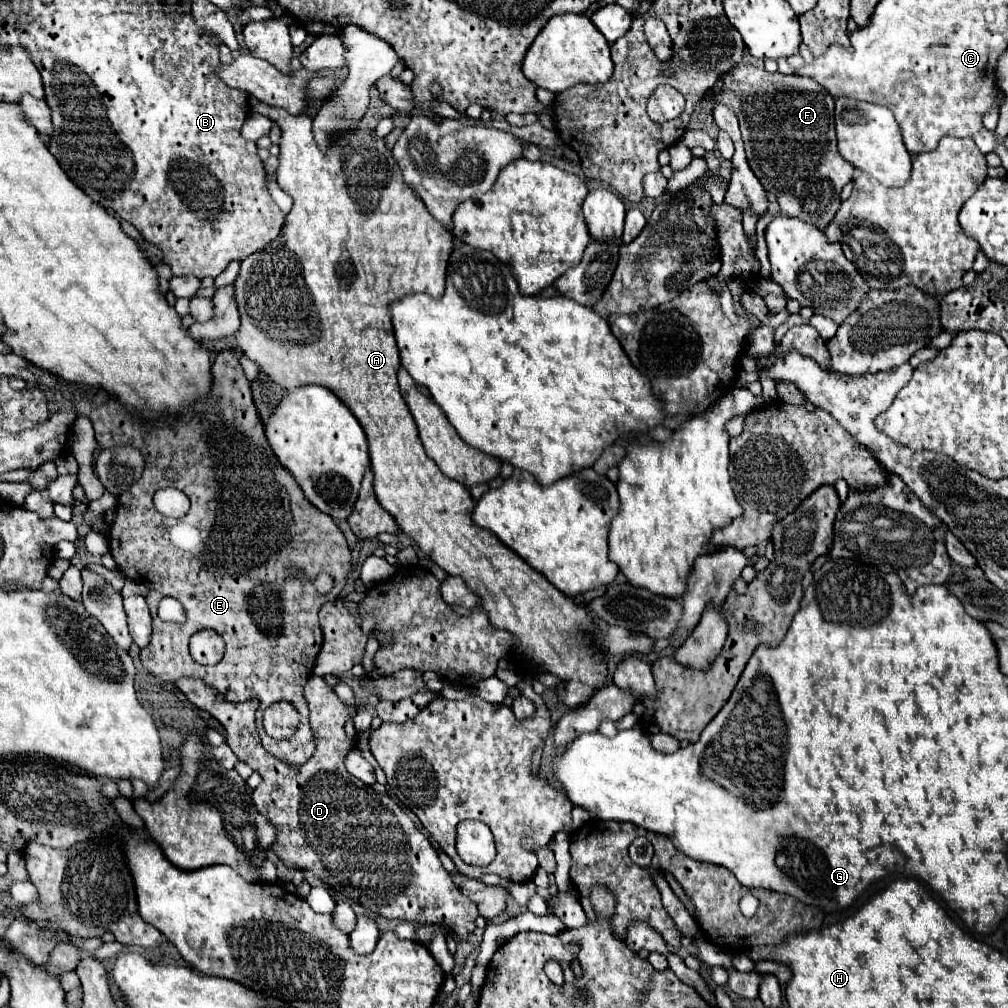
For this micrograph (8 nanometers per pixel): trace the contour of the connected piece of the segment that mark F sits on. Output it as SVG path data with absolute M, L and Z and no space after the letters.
M755 66L729 70L711 92L712 110L717 104L725 104L739 118L751 170L763 188L777 196L781 212L825 230L839 210L841 188L855 172L837 150L833 96L813 78L771 74Z

